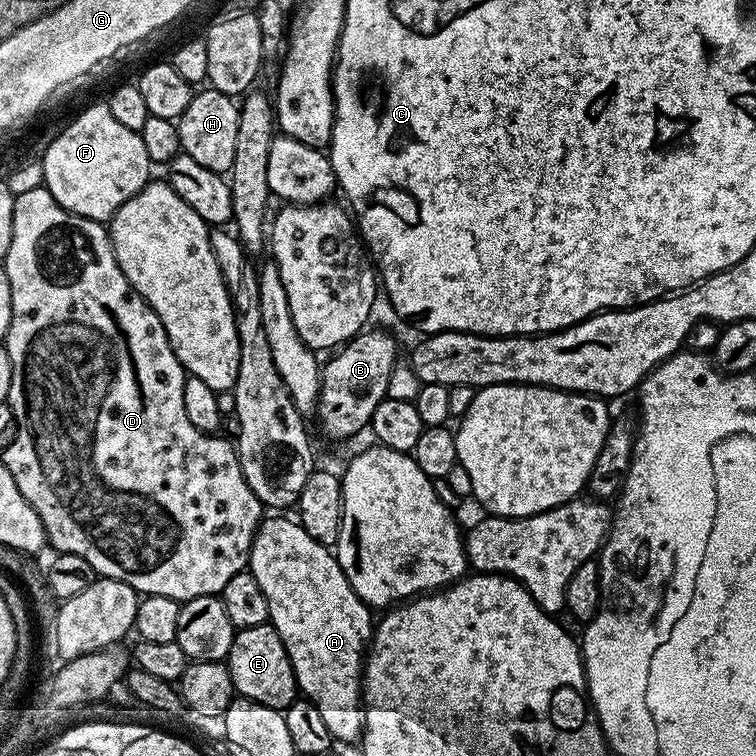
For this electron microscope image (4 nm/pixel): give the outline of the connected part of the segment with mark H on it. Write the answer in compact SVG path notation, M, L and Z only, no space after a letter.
M211 86L200 91L193 95L190 106L186 106L180 119L175 121L180 148L183 155L194 158L194 162L198 162L198 166L206 166L206 170L221 174L231 173L240 117L237 101Z

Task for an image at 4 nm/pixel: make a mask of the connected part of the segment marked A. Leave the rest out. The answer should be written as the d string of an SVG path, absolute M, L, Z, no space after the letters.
M272 514L267 518L261 519L260 529L254 534L252 549L248 555L247 571L251 572L253 578L258 582L258 586L262 586L262 594L266 594L268 599L268 618L273 628L276 629L278 638L282 638L282 646L286 646L286 654L292 663L294 670L294 678L296 679L296 687L301 693L312 703L318 706L318 714L322 714L322 718L326 722L326 730L330 730L333 741L344 744L352 744L361 739L364 734L364 708L362 707L362 673L364 670L364 662L366 652L374 631L374 616L370 611L369 605L365 604L362 598L358 598L358 594L350 586L350 582L346 578L346 574L342 570L342 566L336 560L333 549L327 544L319 544L314 542L314 538L310 538L310 534L306 534L299 522L295 519L287 520L284 514Z

